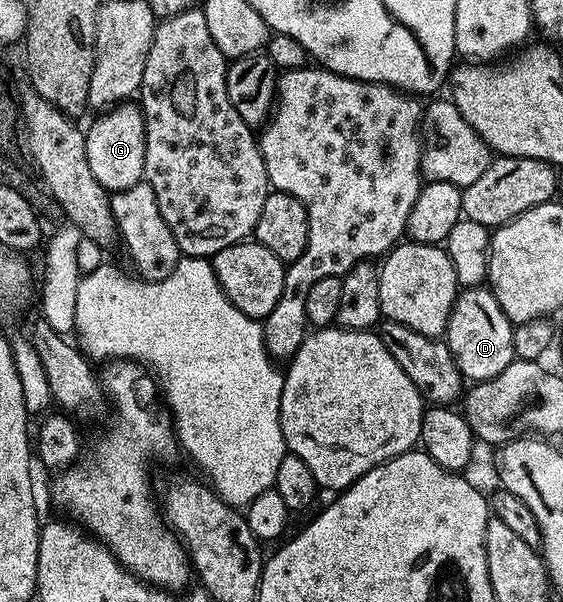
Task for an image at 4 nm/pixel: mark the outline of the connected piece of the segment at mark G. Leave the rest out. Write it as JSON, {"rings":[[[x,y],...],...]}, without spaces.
{"rings":[[[125,102],[102,111],[98,115],[101,117],[84,131],[87,163],[109,194],[142,183],[145,175],[145,115],[140,107],[131,105]]]}

